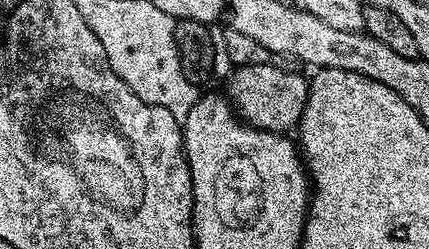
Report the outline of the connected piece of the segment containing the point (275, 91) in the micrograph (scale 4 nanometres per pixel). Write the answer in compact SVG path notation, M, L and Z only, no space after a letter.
M243 65L234 68L227 78L227 96L238 117L247 125L269 132L288 132L300 122L306 97L309 94L308 80L304 74L270 65Z

